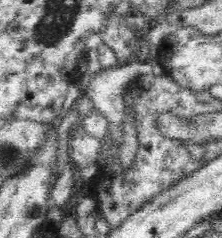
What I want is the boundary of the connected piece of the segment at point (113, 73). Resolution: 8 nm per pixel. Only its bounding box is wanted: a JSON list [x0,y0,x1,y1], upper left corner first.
[84,58,163,140]

